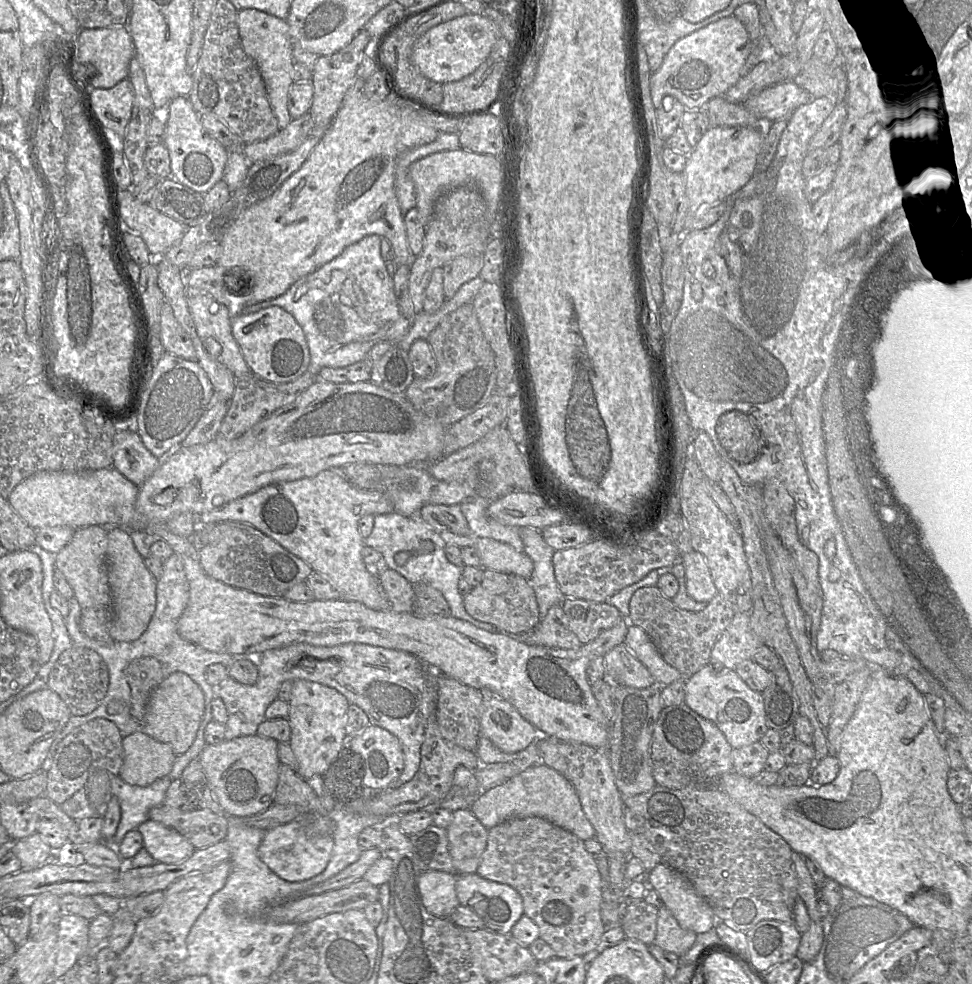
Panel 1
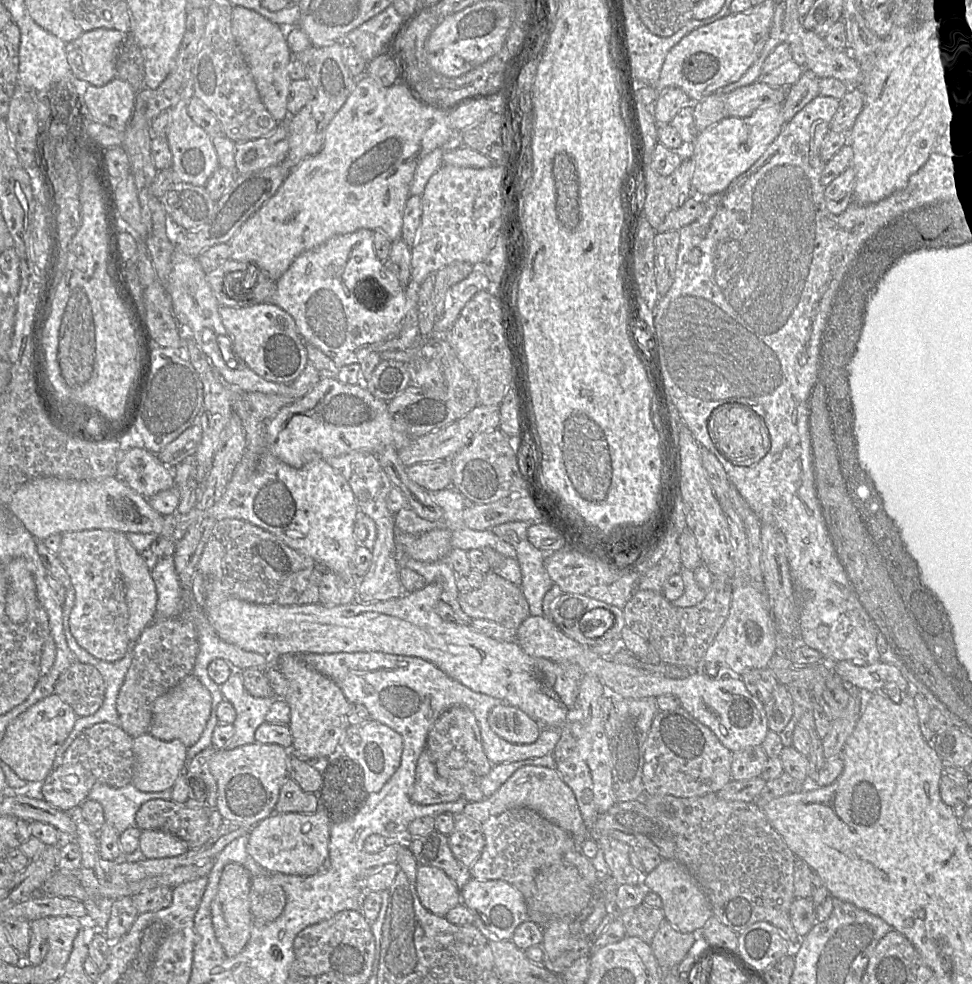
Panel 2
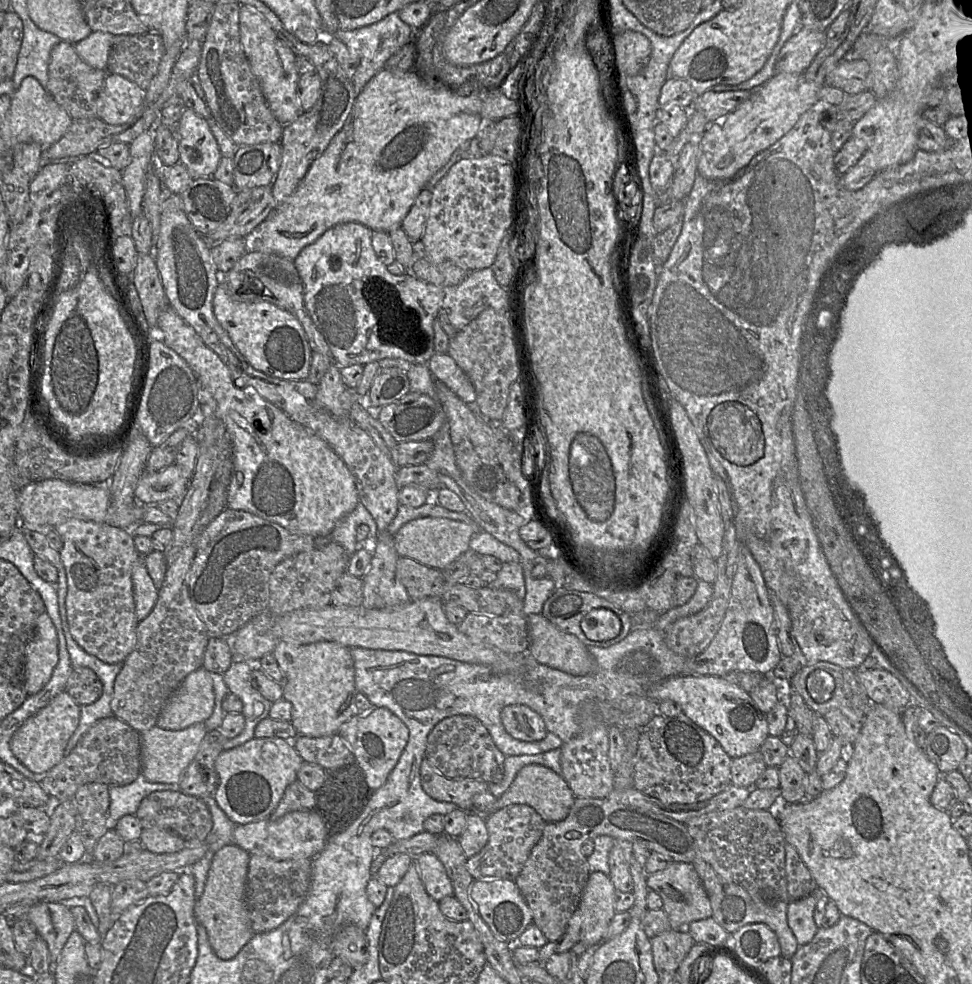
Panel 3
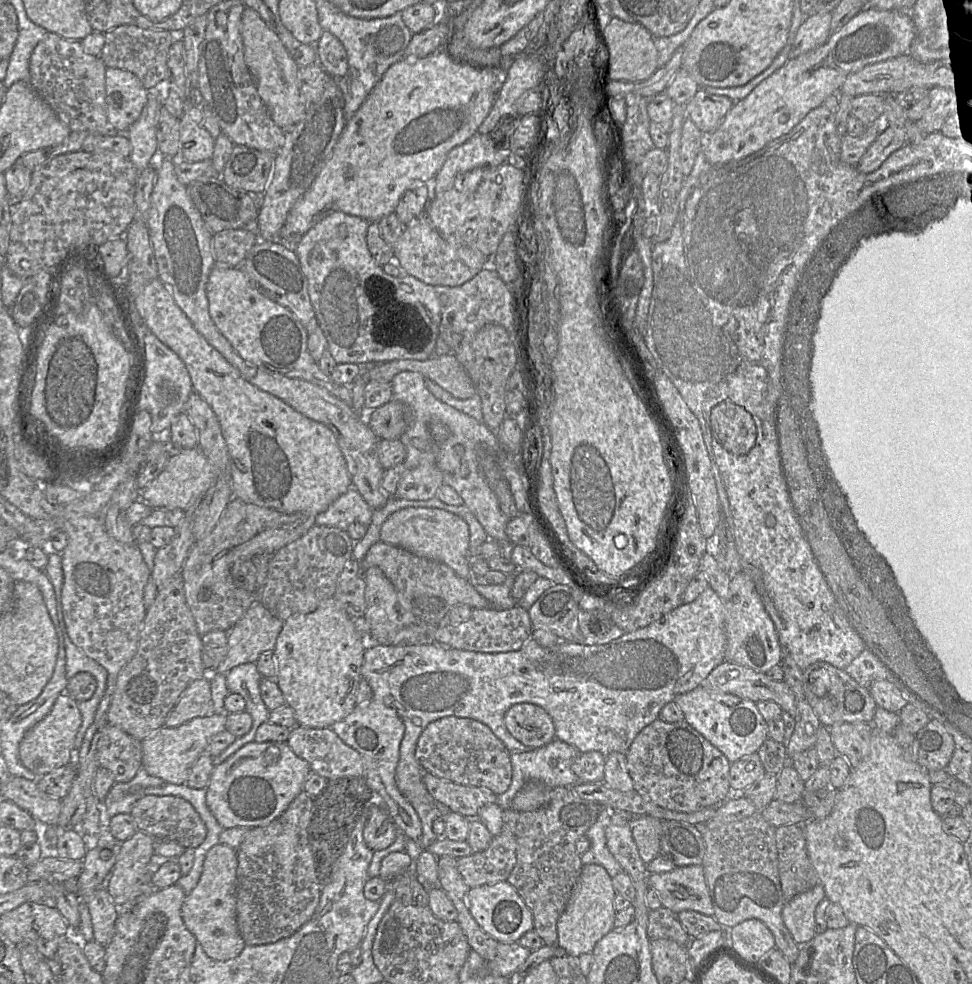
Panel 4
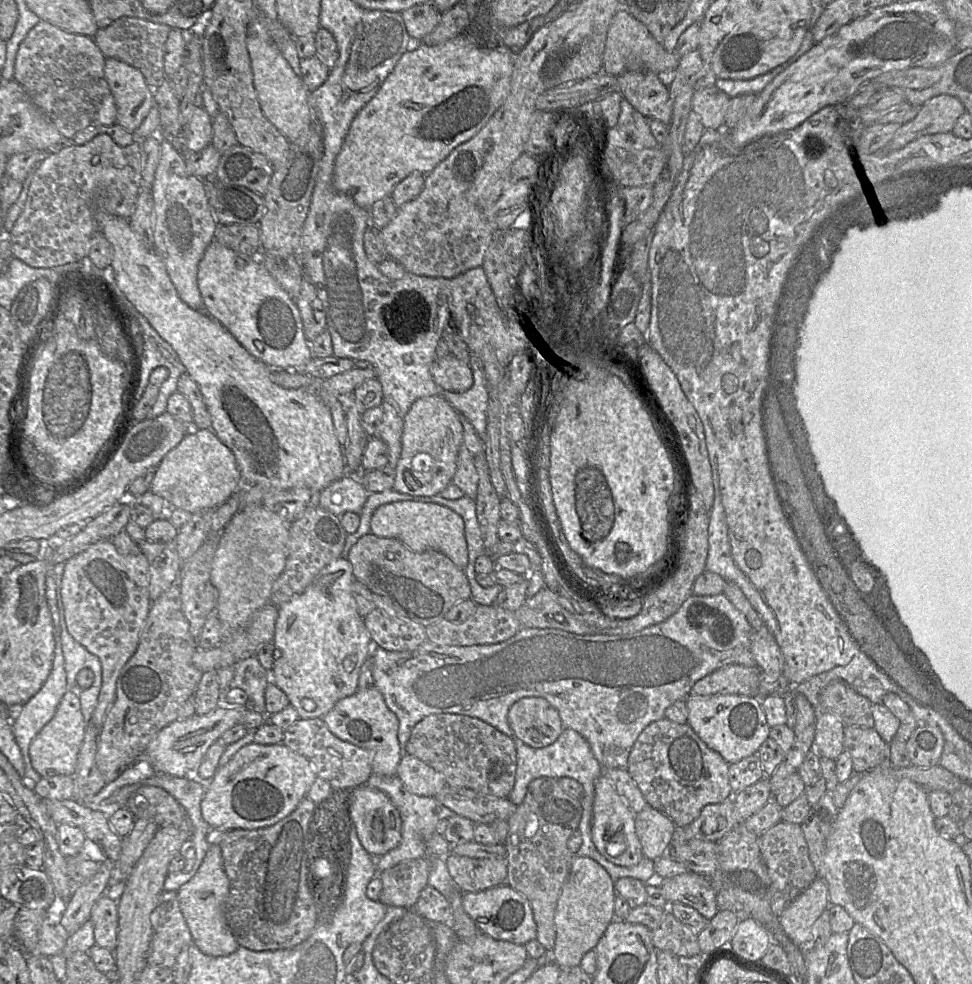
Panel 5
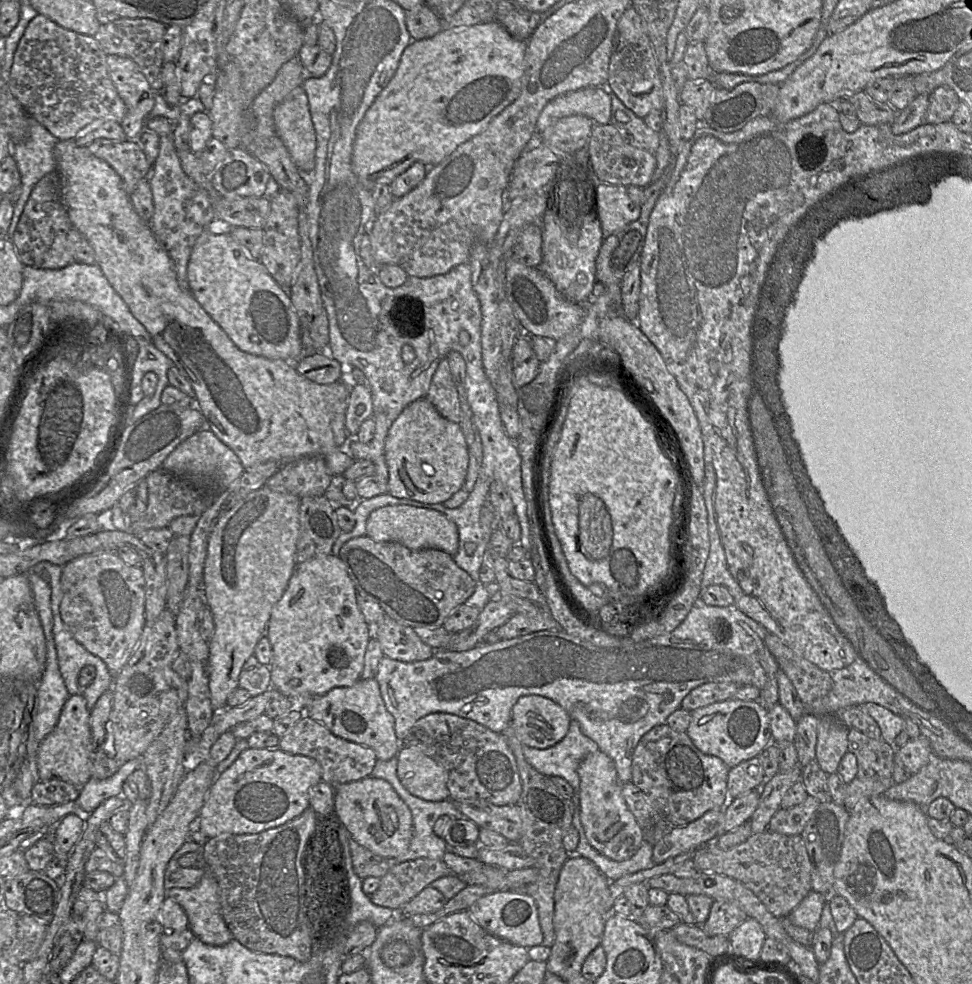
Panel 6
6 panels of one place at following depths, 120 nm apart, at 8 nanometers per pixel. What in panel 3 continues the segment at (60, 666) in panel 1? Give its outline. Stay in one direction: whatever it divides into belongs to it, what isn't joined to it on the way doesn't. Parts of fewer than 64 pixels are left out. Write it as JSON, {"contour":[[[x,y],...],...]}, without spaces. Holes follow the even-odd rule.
{"contour":[[[73,668],[64,691],[79,705],[96,702],[102,695],[103,687],[98,676],[89,668]]]}

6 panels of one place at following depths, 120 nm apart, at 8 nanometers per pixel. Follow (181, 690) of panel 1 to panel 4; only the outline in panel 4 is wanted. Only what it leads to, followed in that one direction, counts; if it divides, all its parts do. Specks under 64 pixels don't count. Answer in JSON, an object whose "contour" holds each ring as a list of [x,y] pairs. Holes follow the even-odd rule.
{"contour":[[[207,677],[191,682],[180,695],[164,726],[178,727],[194,718],[212,715],[211,684]]]}

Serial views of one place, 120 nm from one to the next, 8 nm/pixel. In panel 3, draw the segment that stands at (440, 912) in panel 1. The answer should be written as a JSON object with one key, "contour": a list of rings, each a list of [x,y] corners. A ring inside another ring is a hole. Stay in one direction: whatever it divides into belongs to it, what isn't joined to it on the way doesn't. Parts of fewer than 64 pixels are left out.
{"contour":[[[423,853],[415,858],[413,863],[426,893],[435,901],[453,895],[451,882],[444,866],[433,853]]]}

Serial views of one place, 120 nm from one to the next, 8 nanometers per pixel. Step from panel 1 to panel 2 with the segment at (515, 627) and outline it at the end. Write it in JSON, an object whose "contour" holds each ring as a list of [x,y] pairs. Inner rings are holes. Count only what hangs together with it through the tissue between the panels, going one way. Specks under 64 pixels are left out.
{"contour":[[[491,570],[479,589],[460,593],[458,600],[470,618],[487,619],[515,630],[530,616],[529,604],[521,587]]]}

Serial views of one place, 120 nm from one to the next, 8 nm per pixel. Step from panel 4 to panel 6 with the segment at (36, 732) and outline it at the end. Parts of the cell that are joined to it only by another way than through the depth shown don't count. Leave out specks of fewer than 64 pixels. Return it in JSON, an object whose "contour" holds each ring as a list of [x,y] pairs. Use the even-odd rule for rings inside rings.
{"contour":[[[83,694],[69,695],[58,723],[38,747],[37,767],[41,781],[59,778],[79,788],[92,777],[90,710]]]}

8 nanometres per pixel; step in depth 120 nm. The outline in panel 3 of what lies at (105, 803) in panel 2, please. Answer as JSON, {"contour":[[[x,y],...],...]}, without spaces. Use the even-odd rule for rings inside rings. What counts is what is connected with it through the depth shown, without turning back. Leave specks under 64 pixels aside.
{"contour":[[[142,774],[125,786],[111,786],[109,789],[110,805],[107,813],[108,829],[114,829],[117,821],[125,815],[135,815],[141,801],[154,791],[180,791],[177,785],[149,782]]]}

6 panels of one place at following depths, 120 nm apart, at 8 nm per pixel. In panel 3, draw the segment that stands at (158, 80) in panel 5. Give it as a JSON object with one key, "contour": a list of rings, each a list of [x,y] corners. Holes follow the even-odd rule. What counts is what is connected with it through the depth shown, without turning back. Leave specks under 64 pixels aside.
{"contour":[[[157,32],[116,35],[108,57],[107,72],[119,74],[147,91],[164,52],[163,39]]]}

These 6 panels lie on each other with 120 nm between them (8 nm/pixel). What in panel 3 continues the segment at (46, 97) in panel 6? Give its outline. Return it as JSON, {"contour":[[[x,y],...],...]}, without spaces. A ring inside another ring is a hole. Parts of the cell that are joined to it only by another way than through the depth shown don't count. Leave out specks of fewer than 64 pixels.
{"contour":[[[60,41],[50,53],[46,90],[72,120],[98,118],[98,97],[107,74],[111,74],[107,69],[95,69],[83,62],[77,55],[74,44]]]}

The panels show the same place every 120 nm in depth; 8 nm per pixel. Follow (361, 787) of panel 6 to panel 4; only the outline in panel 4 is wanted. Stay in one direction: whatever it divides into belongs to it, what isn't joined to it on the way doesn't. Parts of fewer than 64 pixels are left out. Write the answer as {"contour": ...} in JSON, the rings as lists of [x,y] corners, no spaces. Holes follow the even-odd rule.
{"contour":[[[375,801],[368,807],[363,837],[372,851],[383,850],[392,845],[397,838],[397,830],[393,818],[380,802]]]}

